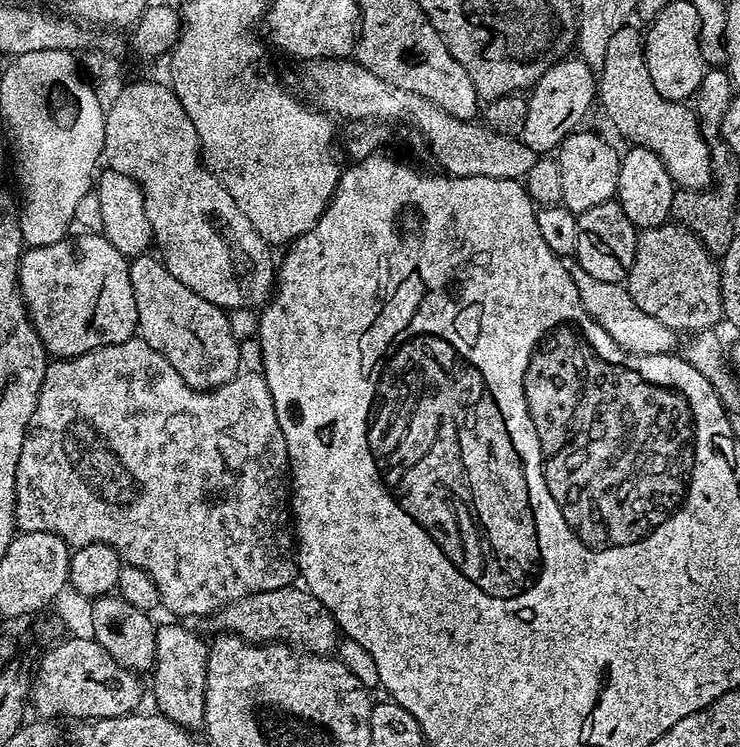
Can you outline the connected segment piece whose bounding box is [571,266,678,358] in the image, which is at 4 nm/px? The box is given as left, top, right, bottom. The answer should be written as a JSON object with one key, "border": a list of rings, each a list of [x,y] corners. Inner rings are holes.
{"border":[[[578,266],[573,267],[571,273],[574,286],[578,286],[578,298],[582,298],[582,306],[586,306],[590,318],[596,320],[598,326],[602,326],[602,330],[606,330],[606,334],[610,334],[610,338],[614,338],[614,342],[618,342],[625,353],[633,352],[636,358],[651,358],[654,354],[672,352],[677,347],[676,331],[670,326],[662,326],[658,318],[650,318],[646,310],[638,310],[623,283],[601,282]]]}

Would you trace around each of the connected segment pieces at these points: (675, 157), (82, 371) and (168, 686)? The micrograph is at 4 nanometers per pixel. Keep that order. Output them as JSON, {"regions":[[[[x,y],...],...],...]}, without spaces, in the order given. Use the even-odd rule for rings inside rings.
{"regions":[[[[625,23],[611,35],[607,43],[605,62],[598,72],[598,104],[604,107],[608,120],[625,136],[629,145],[645,148],[658,158],[662,158],[662,166],[666,166],[666,174],[670,174],[673,185],[677,189],[690,192],[702,192],[713,187],[714,165],[710,142],[700,133],[700,122],[696,113],[687,103],[679,100],[667,100],[654,90],[654,81],[650,79],[650,70],[646,70],[644,57],[644,38],[641,29],[631,28],[631,23]]],[[[139,338],[95,348],[86,354],[53,359],[42,378],[42,390],[38,394],[38,402],[34,406],[34,414],[28,423],[28,431],[24,433],[22,454],[18,454],[18,474],[14,478],[14,494],[16,495],[16,505],[14,506],[16,527],[20,532],[49,532],[55,536],[61,536],[73,549],[90,546],[91,544],[110,546],[120,555],[124,564],[138,566],[138,570],[146,570],[146,574],[150,574],[150,578],[154,578],[154,582],[158,586],[158,594],[160,595],[163,611],[173,612],[176,615],[173,617],[176,618],[184,618],[180,616],[208,615],[208,617],[211,617],[219,612],[221,608],[225,608],[227,604],[238,602],[250,594],[289,587],[295,581],[292,579],[297,579],[298,576],[298,561],[294,555],[294,528],[290,523],[290,469],[288,466],[286,438],[282,434],[282,426],[278,426],[278,414],[274,410],[274,398],[270,398],[270,390],[259,371],[247,372],[247,370],[241,370],[236,373],[234,379],[223,384],[221,388],[212,388],[209,392],[199,392],[198,389],[191,388],[189,384],[182,382],[182,374],[178,374],[178,370],[174,370],[174,366],[170,366],[170,362],[166,362],[166,358],[162,358],[162,354],[158,354],[158,350],[154,350],[154,346],[150,346],[145,340]]],[[[183,623],[160,624],[156,629],[156,661],[152,663],[152,696],[156,699],[155,711],[167,720],[189,730],[200,730],[204,726],[206,714],[206,662],[208,661],[208,644],[196,632],[183,628]]]]}

